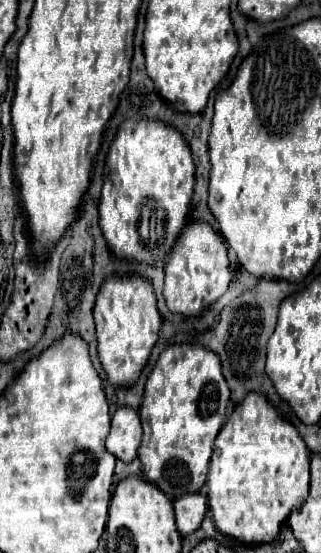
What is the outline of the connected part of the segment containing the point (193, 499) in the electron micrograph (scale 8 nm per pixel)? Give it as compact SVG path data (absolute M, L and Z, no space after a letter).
M199 492L183 494L183 496L175 498L173 506L175 506L177 528L179 528L181 536L187 536L201 526L205 512L207 512L207 498Z

